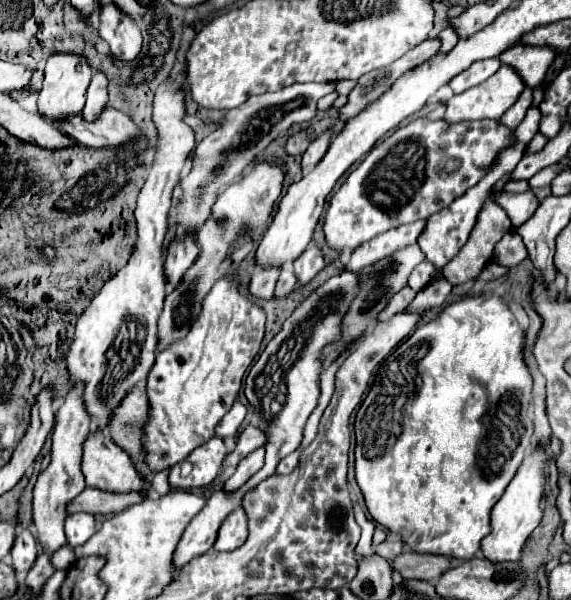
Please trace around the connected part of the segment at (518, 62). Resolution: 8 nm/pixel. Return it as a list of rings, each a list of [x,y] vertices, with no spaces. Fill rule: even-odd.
[[[515,45],[507,49],[507,53],[501,57],[503,63],[511,65],[521,79],[525,79],[527,87],[537,87],[549,69],[549,65],[555,59],[555,49],[549,45]]]

